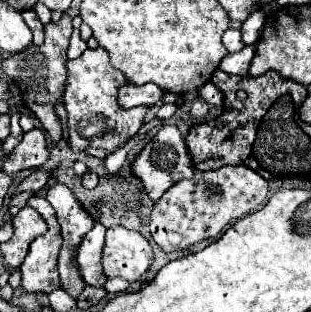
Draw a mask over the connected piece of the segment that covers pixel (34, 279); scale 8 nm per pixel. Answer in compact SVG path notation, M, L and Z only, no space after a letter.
M33 196L27 206L35 208L47 222L49 230L41 236L37 236L31 242L29 254L25 258L25 262L21 264L21 286L27 292L53 292L59 286L59 272L57 272L57 256L61 250L61 228L59 222L55 218L55 212L51 208L51 204L45 198Z

